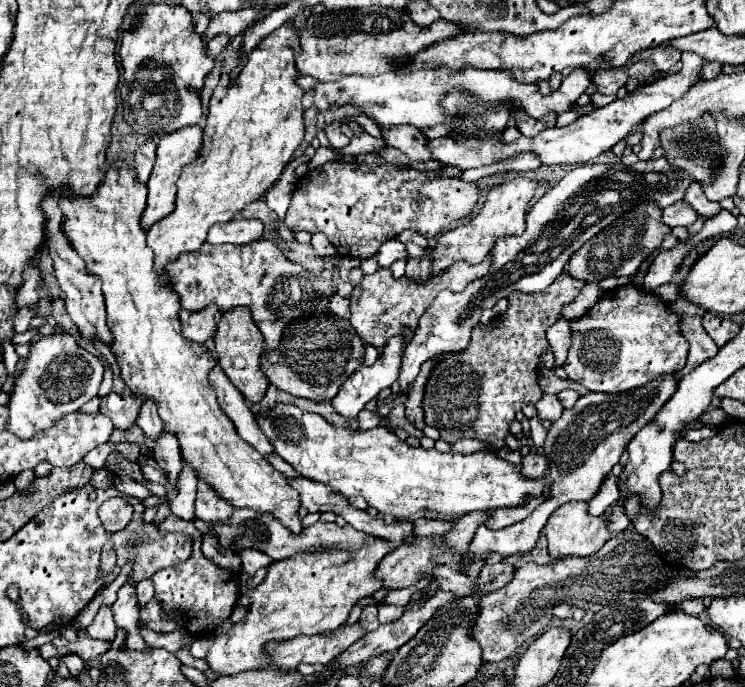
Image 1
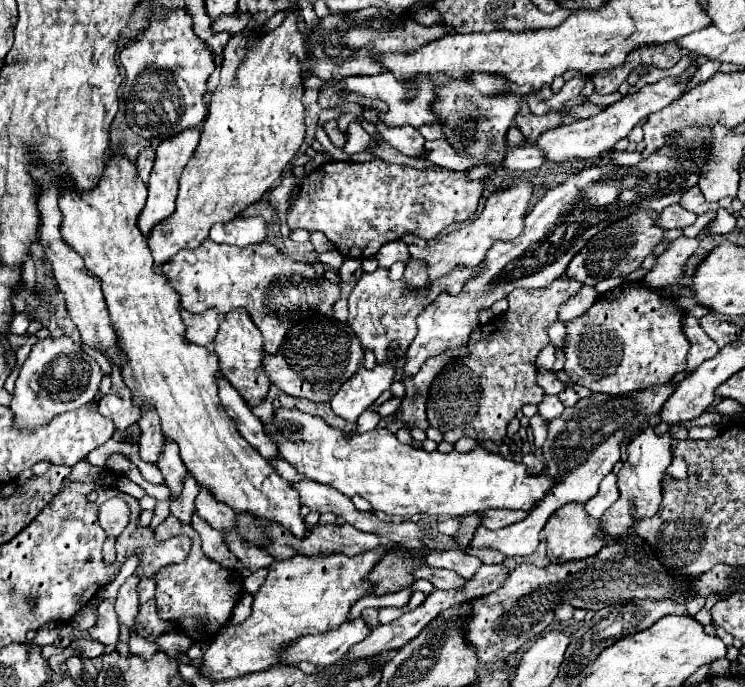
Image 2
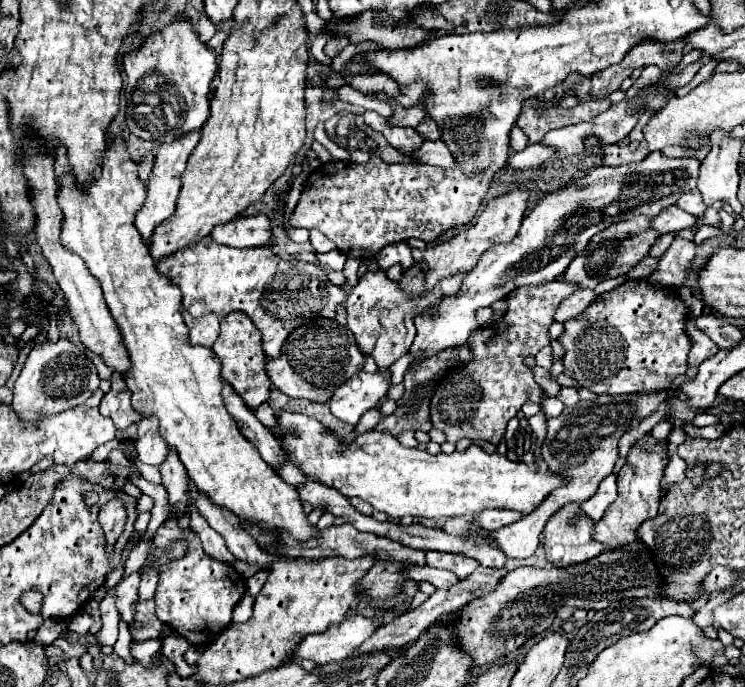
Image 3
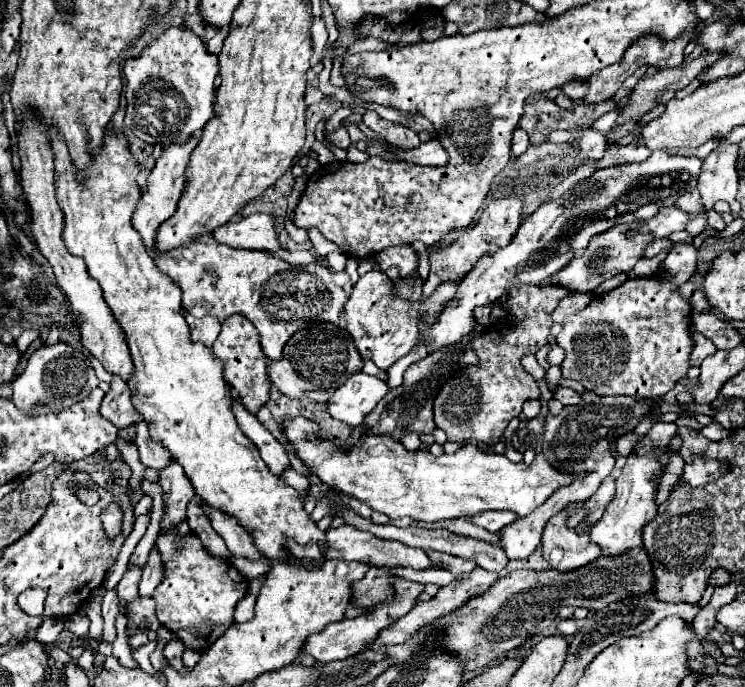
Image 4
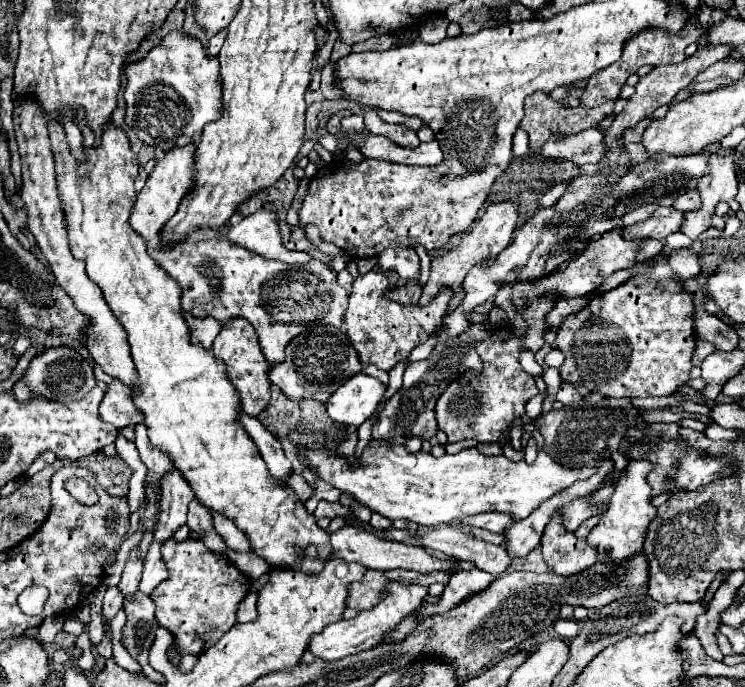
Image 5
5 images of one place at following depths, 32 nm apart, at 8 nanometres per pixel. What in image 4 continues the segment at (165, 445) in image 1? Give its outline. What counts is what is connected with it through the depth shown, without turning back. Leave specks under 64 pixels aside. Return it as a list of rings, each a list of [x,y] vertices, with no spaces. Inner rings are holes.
[[[172,460],[164,472],[160,472],[160,486],[164,488],[164,504],[166,504],[166,514],[162,520],[162,530],[176,526],[186,518],[188,502],[192,500],[192,484],[188,484],[188,478],[184,476],[184,468]]]

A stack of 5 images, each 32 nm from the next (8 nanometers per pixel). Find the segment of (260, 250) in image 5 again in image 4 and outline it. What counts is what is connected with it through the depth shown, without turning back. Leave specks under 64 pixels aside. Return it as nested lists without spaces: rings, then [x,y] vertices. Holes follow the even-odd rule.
[[[252,214],[248,218],[242,218],[240,222],[228,222],[220,228],[216,228],[216,240],[220,244],[228,244],[232,248],[250,248],[250,250],[266,250],[274,256],[280,256],[282,260],[288,260],[290,264],[300,262],[312,262],[312,254],[290,254],[284,252],[278,244],[278,236],[274,230],[274,218],[270,214]]]

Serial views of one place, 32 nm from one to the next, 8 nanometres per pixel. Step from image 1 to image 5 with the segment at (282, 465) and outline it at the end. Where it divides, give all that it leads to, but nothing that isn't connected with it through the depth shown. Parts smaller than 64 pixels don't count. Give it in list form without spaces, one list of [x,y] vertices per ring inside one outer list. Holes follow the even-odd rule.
[[[290,472],[286,482],[288,482],[288,486],[292,486],[292,488],[298,492],[298,498],[300,498],[302,502],[306,502],[306,500],[312,496],[312,488],[310,488],[310,484],[308,484],[300,474]]]

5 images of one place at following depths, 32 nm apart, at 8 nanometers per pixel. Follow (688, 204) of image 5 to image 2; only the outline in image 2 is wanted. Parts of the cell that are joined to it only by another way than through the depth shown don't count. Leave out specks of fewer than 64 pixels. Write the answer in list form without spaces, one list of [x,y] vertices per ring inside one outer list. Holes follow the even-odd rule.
[[[698,184],[692,186],[692,188],[682,196],[680,204],[682,204],[684,208],[688,208],[690,212],[694,212],[694,214],[706,214],[706,212],[710,212],[710,210],[717,212],[720,208],[717,202],[710,203],[704,200],[704,196],[702,196]]]

